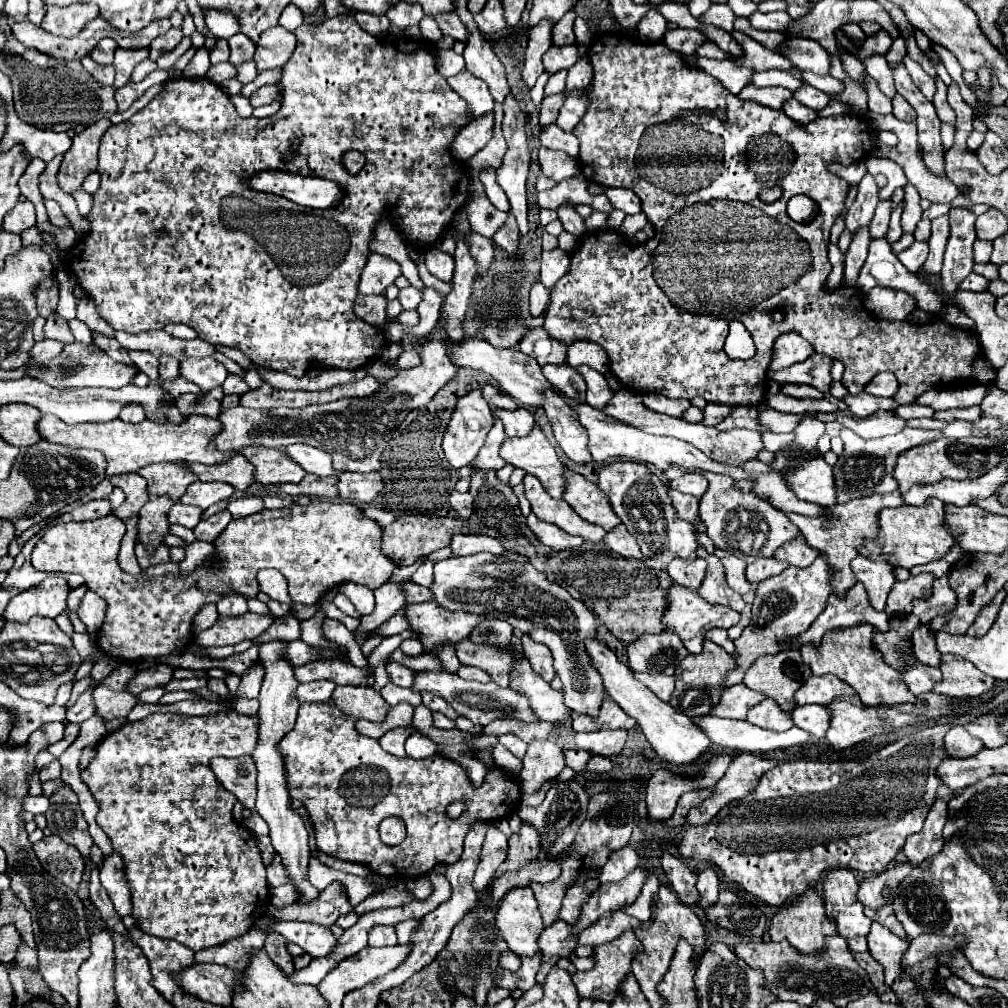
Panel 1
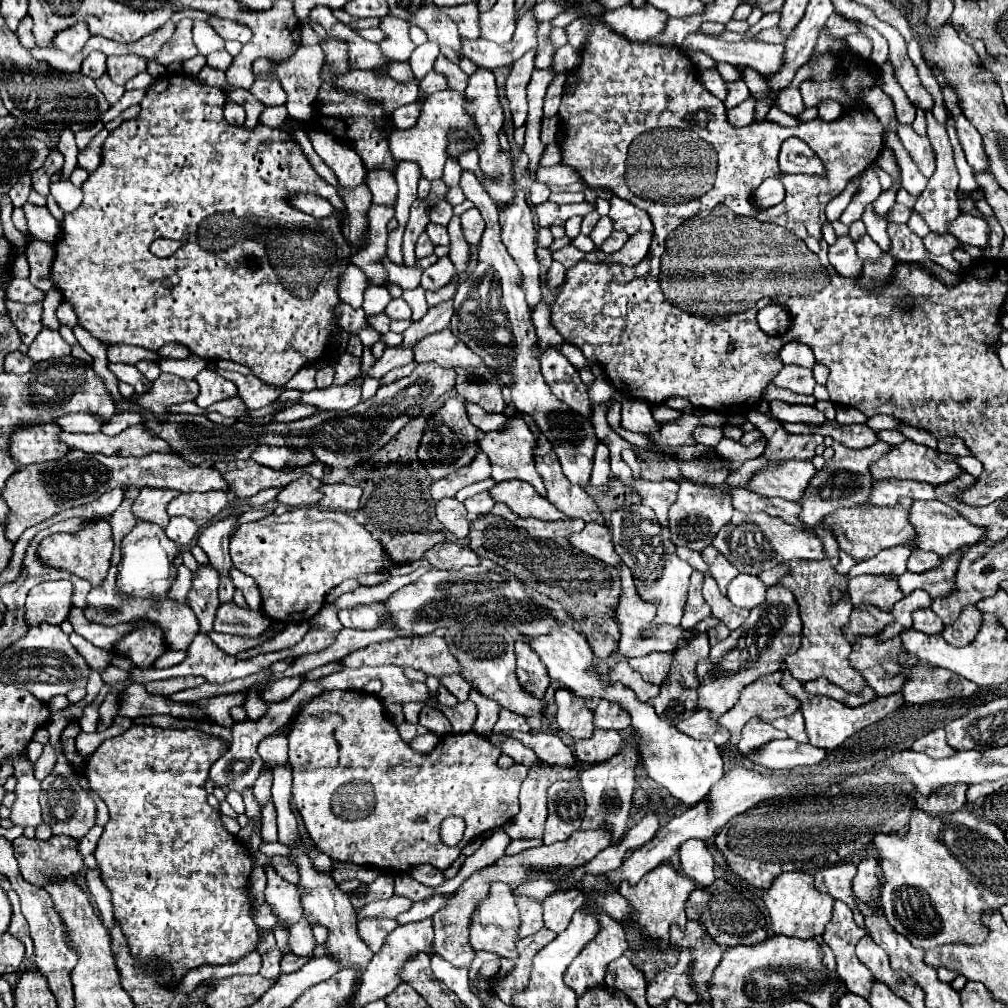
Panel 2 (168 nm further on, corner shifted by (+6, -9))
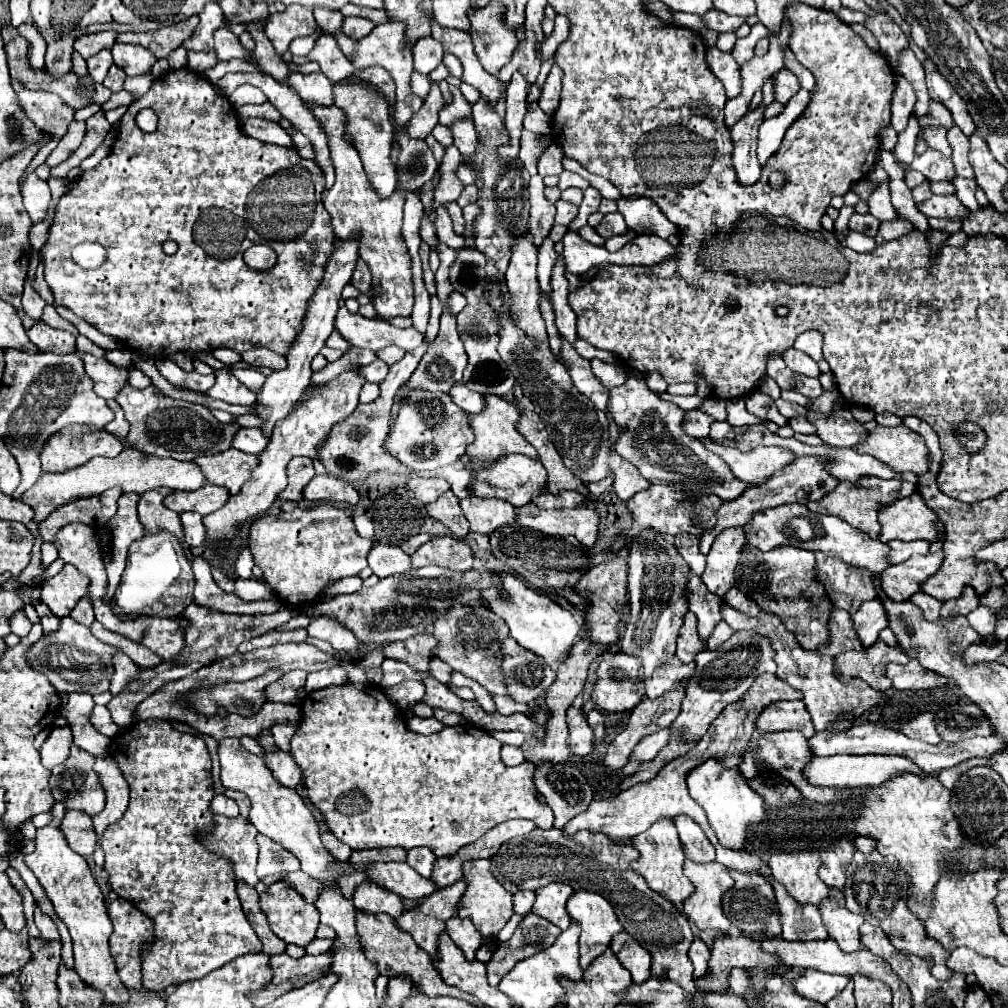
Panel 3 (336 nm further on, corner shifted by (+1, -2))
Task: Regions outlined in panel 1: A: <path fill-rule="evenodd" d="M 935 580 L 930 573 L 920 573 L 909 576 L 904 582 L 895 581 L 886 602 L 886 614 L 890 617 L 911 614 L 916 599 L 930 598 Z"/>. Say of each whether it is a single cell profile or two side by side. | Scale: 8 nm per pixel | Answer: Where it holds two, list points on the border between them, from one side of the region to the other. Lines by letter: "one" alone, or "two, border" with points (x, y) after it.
A: one

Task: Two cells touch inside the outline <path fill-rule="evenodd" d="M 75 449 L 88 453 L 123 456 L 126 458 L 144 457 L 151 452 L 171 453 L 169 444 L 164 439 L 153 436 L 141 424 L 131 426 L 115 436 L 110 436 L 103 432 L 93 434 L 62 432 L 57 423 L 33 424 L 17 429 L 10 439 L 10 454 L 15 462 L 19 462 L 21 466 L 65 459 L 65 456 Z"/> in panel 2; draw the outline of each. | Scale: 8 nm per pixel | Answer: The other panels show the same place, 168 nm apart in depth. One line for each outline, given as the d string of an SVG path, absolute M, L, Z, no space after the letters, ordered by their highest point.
M57 423L21 427L10 439L10 454L21 466L65 459L75 449L61 442L60 433Z
M141 424L131 426L115 436L103 432L93 434L62 432L59 437L66 446L106 456L138 458L151 452L171 453L169 444L164 439L153 436Z

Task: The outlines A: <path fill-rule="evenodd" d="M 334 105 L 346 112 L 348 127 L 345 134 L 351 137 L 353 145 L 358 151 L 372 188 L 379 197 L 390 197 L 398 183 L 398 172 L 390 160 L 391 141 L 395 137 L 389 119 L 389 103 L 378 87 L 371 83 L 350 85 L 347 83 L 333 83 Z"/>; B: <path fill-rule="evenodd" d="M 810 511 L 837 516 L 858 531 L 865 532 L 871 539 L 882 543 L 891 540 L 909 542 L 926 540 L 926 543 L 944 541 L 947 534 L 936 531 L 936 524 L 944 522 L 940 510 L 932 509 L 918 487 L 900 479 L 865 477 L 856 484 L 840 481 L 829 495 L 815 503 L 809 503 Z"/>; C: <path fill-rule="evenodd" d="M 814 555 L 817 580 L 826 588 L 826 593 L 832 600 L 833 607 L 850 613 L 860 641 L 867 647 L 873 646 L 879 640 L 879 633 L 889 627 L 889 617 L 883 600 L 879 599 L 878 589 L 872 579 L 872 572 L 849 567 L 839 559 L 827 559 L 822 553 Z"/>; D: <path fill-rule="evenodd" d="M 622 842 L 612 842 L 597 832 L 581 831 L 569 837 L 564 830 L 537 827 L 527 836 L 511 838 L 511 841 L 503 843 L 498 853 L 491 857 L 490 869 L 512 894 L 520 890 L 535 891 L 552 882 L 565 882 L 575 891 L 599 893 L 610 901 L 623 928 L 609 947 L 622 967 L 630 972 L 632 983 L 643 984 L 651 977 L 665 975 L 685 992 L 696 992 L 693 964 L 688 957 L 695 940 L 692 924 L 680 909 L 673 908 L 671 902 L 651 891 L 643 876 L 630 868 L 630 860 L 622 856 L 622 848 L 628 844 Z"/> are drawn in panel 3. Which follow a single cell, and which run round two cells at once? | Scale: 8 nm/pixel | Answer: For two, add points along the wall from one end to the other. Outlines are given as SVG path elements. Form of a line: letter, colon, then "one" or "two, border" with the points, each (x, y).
A: one
B: two, border (917, 491), (897, 499), (880, 510), (877, 517), (880, 522), (879, 538)
C: two, border (878, 598), (874, 597), (867, 600), (852, 615)
D: two, border (623, 931), (627, 931), (649, 953), (651, 976)

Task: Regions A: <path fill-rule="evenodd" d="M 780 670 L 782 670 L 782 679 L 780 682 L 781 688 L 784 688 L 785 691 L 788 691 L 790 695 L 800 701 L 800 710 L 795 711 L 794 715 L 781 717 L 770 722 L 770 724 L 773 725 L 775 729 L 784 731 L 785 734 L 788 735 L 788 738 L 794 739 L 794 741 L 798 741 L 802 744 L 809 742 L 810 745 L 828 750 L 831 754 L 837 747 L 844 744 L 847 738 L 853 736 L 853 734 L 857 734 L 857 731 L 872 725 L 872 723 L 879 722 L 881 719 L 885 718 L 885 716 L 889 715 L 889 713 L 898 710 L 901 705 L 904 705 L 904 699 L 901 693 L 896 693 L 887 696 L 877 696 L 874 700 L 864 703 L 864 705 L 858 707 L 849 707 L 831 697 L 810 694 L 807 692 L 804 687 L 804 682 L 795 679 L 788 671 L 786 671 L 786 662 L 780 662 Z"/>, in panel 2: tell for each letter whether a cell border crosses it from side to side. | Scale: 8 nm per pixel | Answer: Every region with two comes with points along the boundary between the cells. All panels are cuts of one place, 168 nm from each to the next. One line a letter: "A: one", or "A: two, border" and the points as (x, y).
A: two, border (800, 709), (804, 725), (808, 741)

